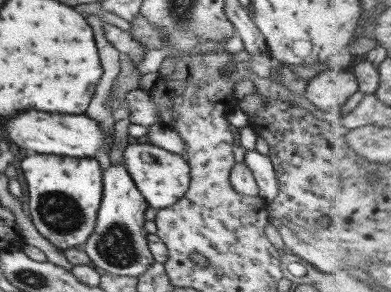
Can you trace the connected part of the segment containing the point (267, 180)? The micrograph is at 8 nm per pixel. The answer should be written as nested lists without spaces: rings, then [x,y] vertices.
[[[247,150],[244,162],[253,172],[259,195],[268,203],[272,202],[277,197],[279,182],[271,158],[256,150]]]

